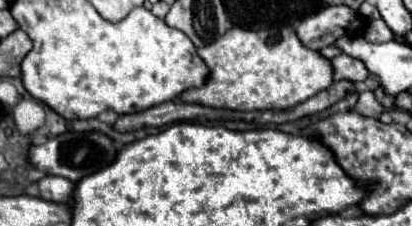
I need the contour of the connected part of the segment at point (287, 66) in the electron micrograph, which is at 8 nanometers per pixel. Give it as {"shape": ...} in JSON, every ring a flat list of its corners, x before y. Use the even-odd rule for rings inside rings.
{"shape":[[233,27,221,39,197,49,197,55,209,67,209,77,205,85,183,91,179,95,183,103,233,111,289,109,333,85,329,59,303,47,293,27,275,27,269,31]]}

